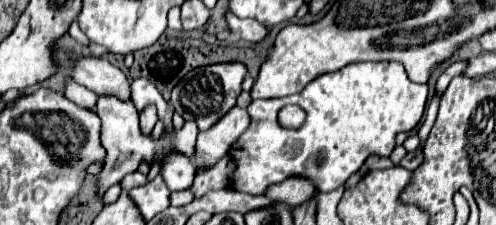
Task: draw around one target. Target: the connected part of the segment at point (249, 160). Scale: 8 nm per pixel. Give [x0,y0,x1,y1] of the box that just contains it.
[230,62,428,194]

